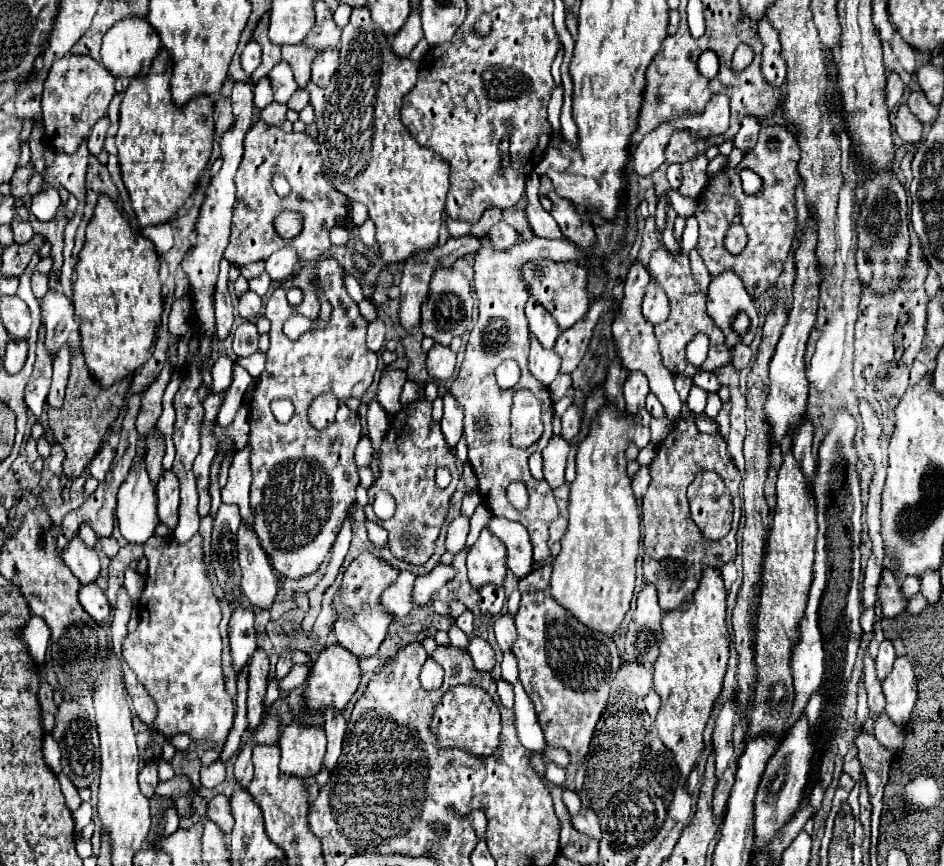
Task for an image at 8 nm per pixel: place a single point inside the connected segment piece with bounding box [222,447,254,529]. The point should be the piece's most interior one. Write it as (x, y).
(236, 491)

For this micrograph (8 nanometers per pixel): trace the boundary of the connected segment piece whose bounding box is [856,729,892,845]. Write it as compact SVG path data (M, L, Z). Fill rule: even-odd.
M860 729L856 735L856 747L858 747L858 759L862 765L864 777L868 781L870 803L872 803L872 845L876 845L880 811L882 811L882 795L884 795L884 785L888 783L892 751L884 749L884 745L880 745L876 737L868 735L864 729Z

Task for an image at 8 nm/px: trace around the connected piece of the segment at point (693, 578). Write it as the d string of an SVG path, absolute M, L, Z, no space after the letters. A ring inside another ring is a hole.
M678 419L674 423L674 429L662 441L656 459L650 463L650 475L652 475L652 483L642 499L642 517L644 517L644 531L646 531L642 567L644 567L646 581L656 585L658 589L660 607L664 611L672 611L682 605L682 601L688 597L688 591L696 589L704 567L720 569L724 563L734 561L736 531L738 531L740 505L742 505L738 487L742 477L726 451L724 437L702 435L696 429L694 419ZM704 469L714 469L724 479L734 499L732 531L720 541L704 539L704 535L700 533L700 529L696 527L690 515L687 489L692 483L692 477L696 477Z

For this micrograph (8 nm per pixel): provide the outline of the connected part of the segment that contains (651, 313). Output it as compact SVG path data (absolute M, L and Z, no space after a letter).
M650 277L650 283L646 287L646 295L642 301L642 313L644 313L646 321L650 321L652 325L658 325L668 317L668 311L670 311L670 307L668 307L668 297L666 297L664 289L660 289L656 285L656 281L652 281L652 277Z

